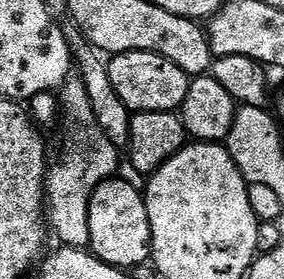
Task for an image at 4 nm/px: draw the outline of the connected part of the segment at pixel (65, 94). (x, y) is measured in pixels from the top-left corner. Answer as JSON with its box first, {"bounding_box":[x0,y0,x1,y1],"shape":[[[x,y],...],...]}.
{"bounding_box":[45,68,120,249],"shape":[[[77,68],[68,72],[68,77],[58,89],[58,103],[63,114],[75,124],[77,130],[62,156],[59,166],[48,169],[45,180],[47,220],[50,229],[57,234],[62,245],[88,249],[90,244],[90,198],[94,190],[118,172],[120,149],[95,124],[91,100]]]}

